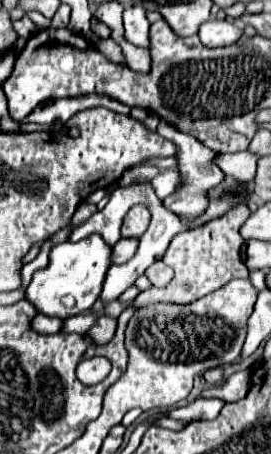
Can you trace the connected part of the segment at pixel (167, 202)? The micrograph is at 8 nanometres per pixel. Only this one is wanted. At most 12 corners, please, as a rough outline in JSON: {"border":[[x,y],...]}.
{"border":[[159,123],[157,133],[179,147],[185,179],[163,199],[181,221],[205,213],[207,191],[225,175],[215,153],[189,133]]}

